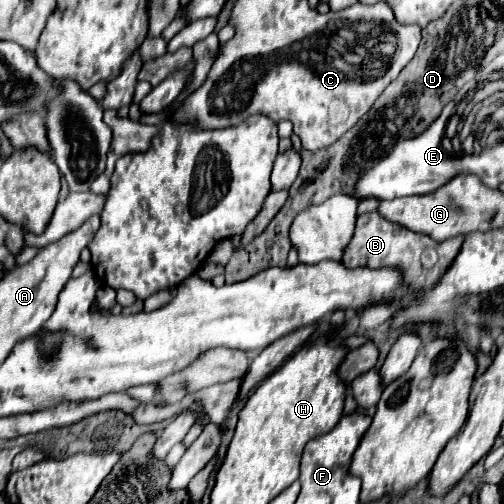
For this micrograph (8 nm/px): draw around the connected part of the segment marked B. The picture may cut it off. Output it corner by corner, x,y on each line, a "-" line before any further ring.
378,212
362,214
356,222
356,232
352,238
352,246
346,246
344,252
344,266
356,268
356,266
368,266
368,268
382,268
382,266
400,266
404,270
404,278
412,288
430,288
440,274
452,264
456,254
460,252
464,236
454,236
452,240
436,242
430,236
424,236
420,232
412,232
404,228
402,224
392,224
390,220
384,220

